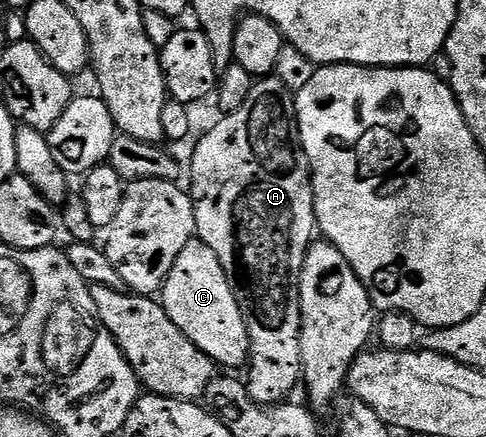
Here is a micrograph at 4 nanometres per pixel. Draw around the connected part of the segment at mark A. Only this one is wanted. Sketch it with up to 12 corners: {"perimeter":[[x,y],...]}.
{"perimeter":[[273,75],[194,145],[194,228],[250,336],[246,390],[302,381],[314,182]]}

